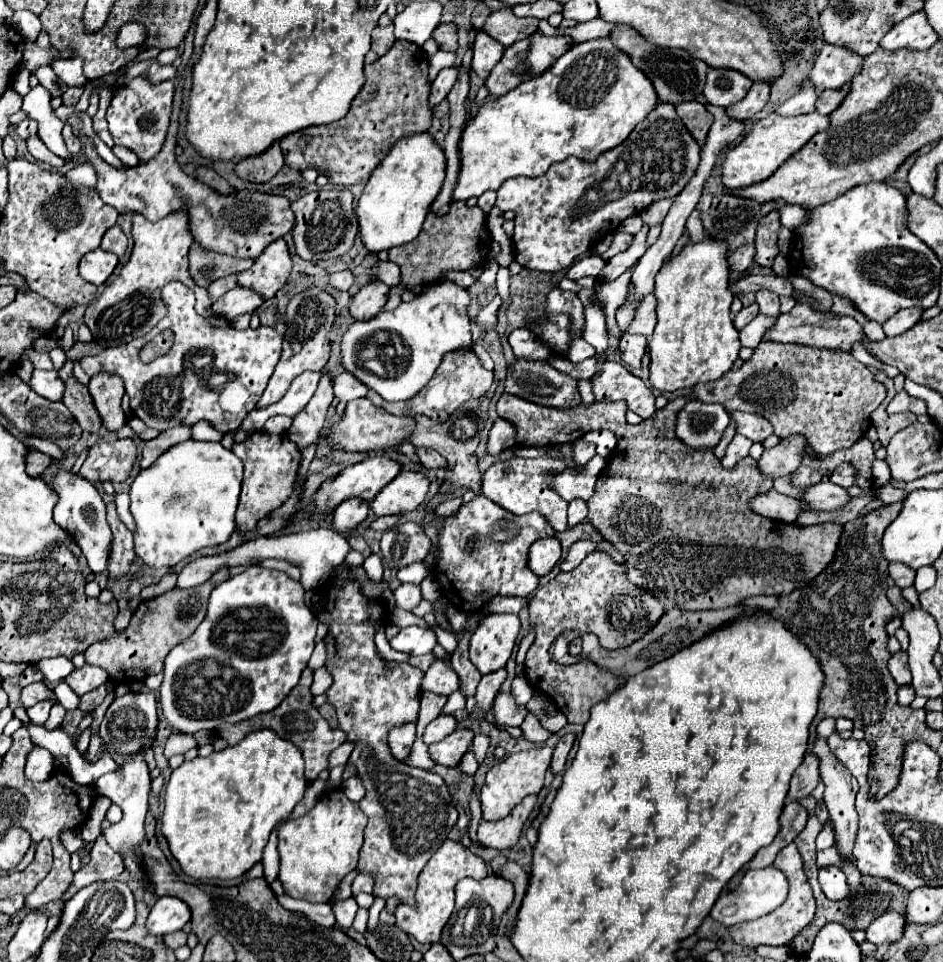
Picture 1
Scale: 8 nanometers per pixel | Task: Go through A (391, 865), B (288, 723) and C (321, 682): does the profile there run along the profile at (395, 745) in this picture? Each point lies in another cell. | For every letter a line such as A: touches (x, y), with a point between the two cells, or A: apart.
A: touches (388, 743)
B: apart
C: apart

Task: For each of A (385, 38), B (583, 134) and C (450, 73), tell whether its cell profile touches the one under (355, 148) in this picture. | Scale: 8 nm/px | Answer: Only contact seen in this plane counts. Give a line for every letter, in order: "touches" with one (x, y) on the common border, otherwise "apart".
A: touches (388, 49)
B: apart
C: touches (428, 97)

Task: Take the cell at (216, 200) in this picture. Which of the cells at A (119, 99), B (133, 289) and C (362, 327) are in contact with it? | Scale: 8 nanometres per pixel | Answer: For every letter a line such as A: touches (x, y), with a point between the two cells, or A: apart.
A: touches (169, 125)
B: touches (169, 214)
C: apart

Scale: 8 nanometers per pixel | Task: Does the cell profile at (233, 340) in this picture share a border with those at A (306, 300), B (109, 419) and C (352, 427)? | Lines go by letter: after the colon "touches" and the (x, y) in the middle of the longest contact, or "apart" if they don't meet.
A: touches (273, 370)
B: touches (112, 374)
C: apart

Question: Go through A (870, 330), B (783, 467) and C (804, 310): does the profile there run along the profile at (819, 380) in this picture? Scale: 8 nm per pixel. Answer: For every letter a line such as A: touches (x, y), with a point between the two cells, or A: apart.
A: apart
B: touches (798, 434)
C: touches (807, 346)

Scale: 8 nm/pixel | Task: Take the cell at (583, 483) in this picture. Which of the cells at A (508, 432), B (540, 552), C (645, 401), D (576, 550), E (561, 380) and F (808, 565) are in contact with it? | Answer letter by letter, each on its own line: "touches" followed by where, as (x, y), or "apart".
A: apart
B: apart
C: apart
D: apart
E: apart
F: touches (596, 481)

